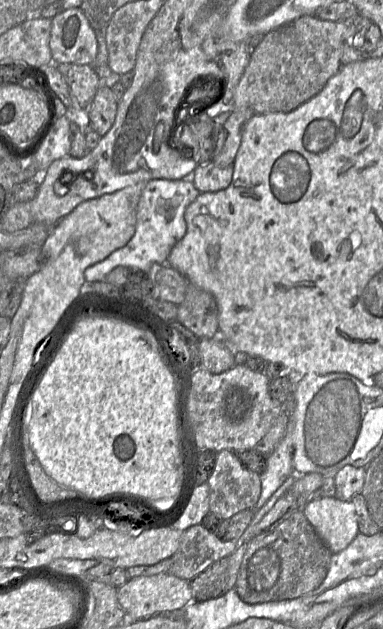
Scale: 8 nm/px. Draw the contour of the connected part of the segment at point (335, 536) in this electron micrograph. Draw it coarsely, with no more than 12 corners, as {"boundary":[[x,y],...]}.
{"boundary":[[321,496],[302,511],[332,553],[359,533],[351,501]]}

